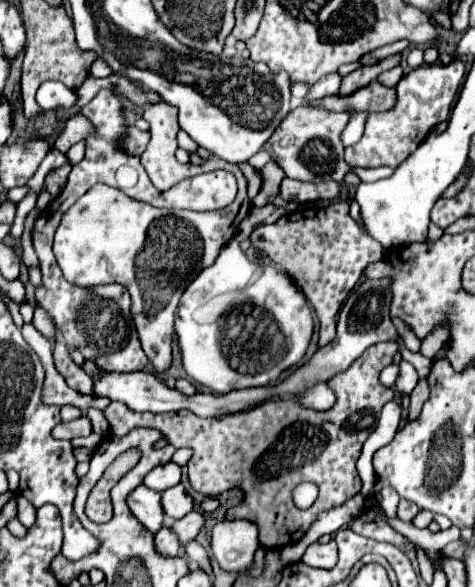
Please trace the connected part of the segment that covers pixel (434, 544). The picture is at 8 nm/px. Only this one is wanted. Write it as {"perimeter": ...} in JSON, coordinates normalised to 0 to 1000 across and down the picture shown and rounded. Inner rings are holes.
{"perimeter":[[[806,877],[806,881],[811,881],[811,888],[815,888],[832,905],[840,905],[840,908],[853,911],[857,918],[865,918],[874,928],[891,932],[891,935],[903,942],[907,956],[920,949],[924,939],[933,939],[933,932],[937,932],[945,922],[966,918],[966,901],[962,901],[958,894],[945,898],[941,905],[907,908],[907,905],[899,905],[899,901],[878,901],[874,894],[857,891],[857,888],[844,888],[844,884],[836,884],[836,881],[815,881],[815,877]]]}

